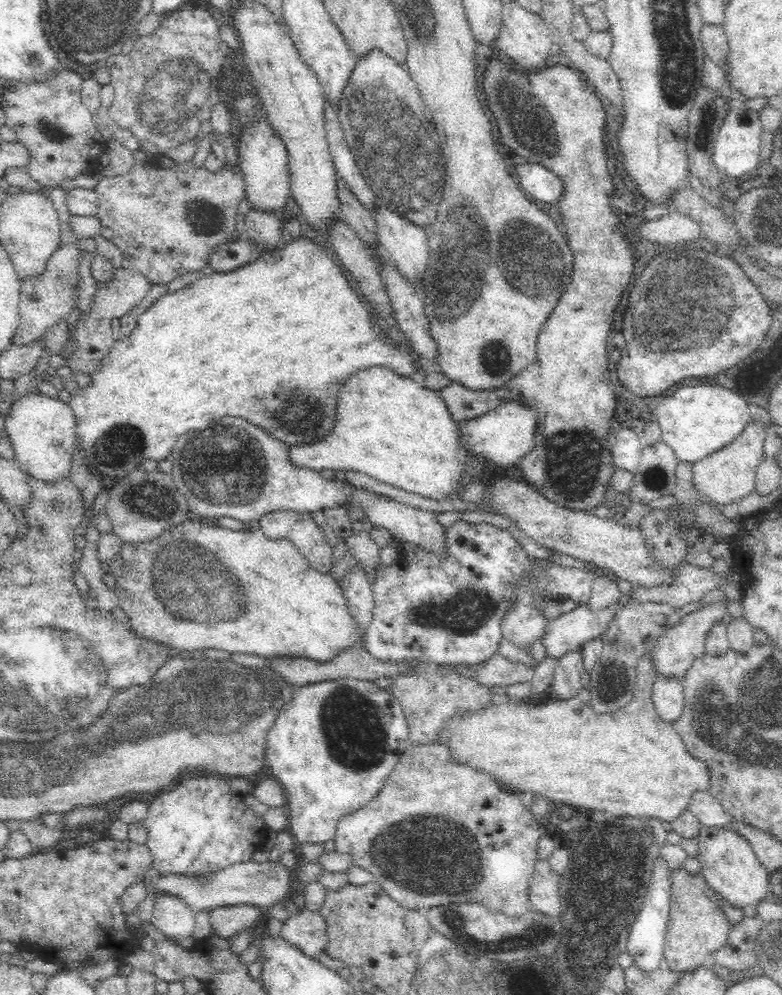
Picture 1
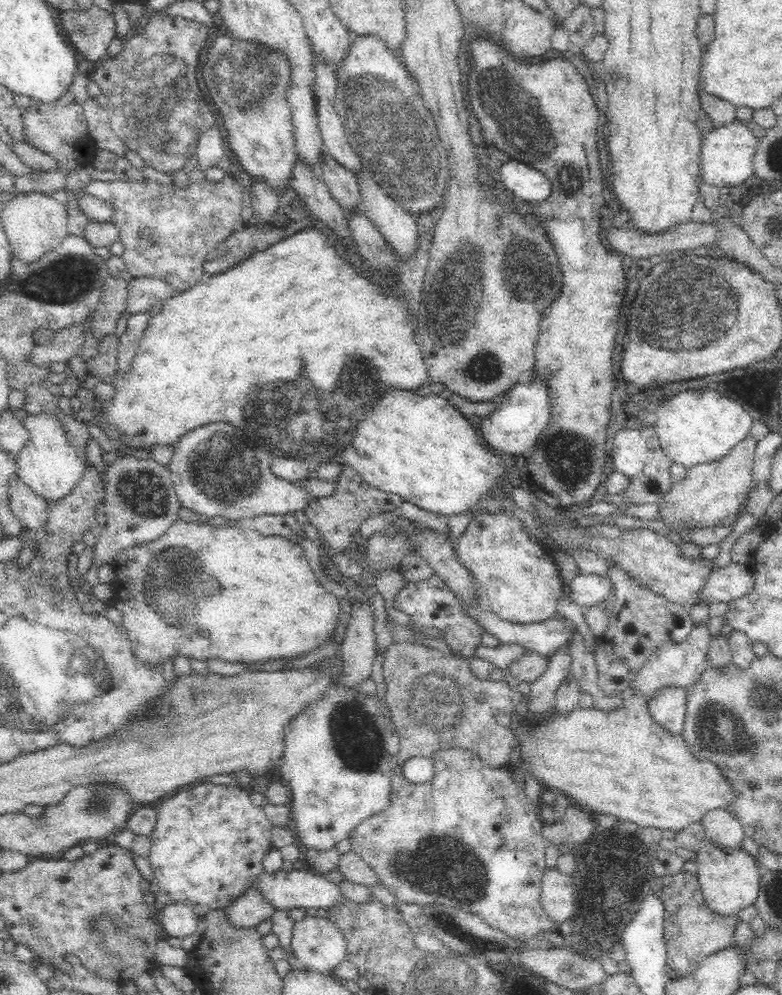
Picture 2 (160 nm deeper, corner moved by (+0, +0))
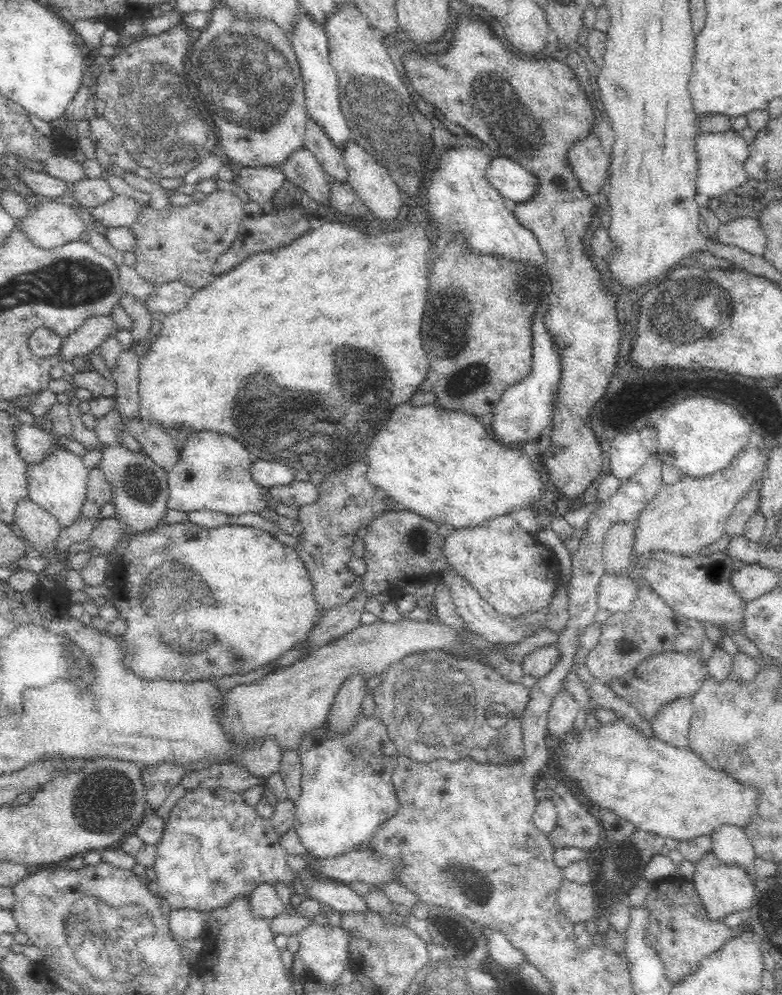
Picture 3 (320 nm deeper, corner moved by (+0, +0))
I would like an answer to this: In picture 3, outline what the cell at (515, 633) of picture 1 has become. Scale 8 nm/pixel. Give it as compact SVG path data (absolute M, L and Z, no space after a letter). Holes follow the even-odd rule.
M509 514L484 518L478 526L454 529L447 536L443 549L453 569L469 580L481 597L503 616L526 617L544 612L553 601L561 580L559 560L552 549L542 544L535 534L522 528Z

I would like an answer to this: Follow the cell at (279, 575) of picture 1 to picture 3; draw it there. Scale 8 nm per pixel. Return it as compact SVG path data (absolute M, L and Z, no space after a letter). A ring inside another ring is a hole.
M189 519L180 523L163 524L152 532L133 536L127 544L124 554L116 560L111 576L114 580L114 588L112 589L114 600L118 602L120 618L126 621L126 630L123 634L127 645L125 665L126 668L142 678L170 678L171 680L186 682L190 680L202 681L202 678L206 678L208 674L215 674L216 676L242 674L268 666L280 658L284 652L298 647L307 640L311 630L326 612L314 596L313 580L308 567L295 547L279 542L271 534L262 532L258 527L225 523L214 528L203 528L189 522Z

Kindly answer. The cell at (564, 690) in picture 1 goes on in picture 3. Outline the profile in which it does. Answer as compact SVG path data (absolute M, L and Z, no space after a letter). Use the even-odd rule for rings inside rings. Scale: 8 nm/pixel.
M561 690L555 695L548 714L548 730L556 739L573 728L581 708L572 692Z

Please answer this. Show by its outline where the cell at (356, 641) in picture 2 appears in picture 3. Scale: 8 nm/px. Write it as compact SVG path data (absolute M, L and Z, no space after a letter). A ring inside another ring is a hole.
M352 672L342 680L326 721L334 731L348 729L353 719L361 712L361 704L367 690L366 681L363 672Z

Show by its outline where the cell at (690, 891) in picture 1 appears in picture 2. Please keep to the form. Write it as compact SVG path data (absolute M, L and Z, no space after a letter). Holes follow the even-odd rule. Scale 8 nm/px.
M686 870L652 878L652 891L657 892L665 904L665 941L667 942L667 976L681 978L693 970L711 954L735 944L735 915L714 912L704 898L697 873Z

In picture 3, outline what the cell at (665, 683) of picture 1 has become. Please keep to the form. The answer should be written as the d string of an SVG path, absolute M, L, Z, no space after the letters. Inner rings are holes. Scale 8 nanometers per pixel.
M682 696L666 702L648 719L653 734L674 746L688 748L690 720L694 713L691 701L691 696Z

